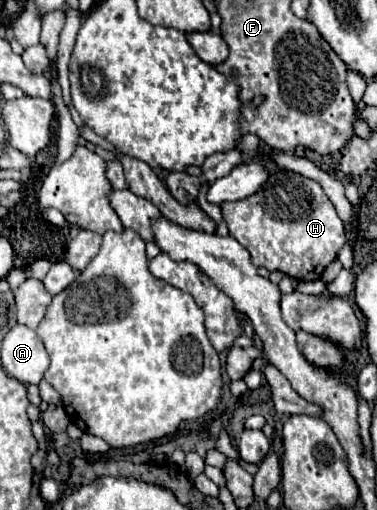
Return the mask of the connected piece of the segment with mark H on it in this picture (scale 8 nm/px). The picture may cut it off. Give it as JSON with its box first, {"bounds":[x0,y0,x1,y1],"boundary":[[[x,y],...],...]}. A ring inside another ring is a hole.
{"bounds":[221,169,347,281],"boundary":[[[275,169],[275,177],[269,179],[269,199],[267,199],[265,189],[259,189],[257,193],[245,197],[241,201],[223,203],[221,211],[223,211],[223,219],[229,227],[229,235],[233,239],[237,239],[251,253],[253,265],[265,267],[269,271],[281,271],[281,273],[295,277],[299,281],[321,279],[323,269],[331,261],[337,259],[339,249],[347,243],[343,221],[339,219],[329,197],[323,193],[321,185],[313,179],[307,179],[299,173],[295,173],[295,171]]]}

